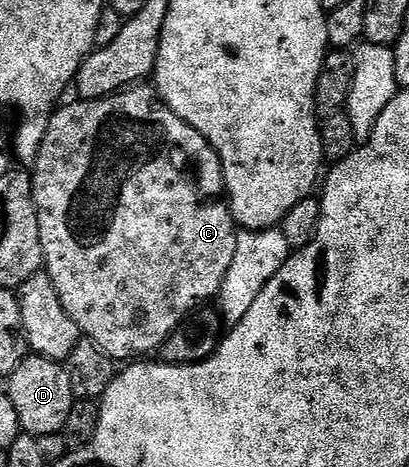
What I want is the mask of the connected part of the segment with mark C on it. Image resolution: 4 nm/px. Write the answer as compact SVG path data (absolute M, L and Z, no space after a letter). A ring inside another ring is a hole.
M132 86L132 87L130 87L130 88L124 88L124 89L123 89L123 91L121 91L121 92L115 92L115 93L114 93L114 94L113 94L113 95L111 95L111 96L107 96L107 97L105 97L105 98L104 98L104 99L103 99L103 100L81 100L81 99L76 99L76 100L75 100L75 101L74 101L74 103L75 103L75 104L67 104L67 103L64 103L64 104L63 104L63 105L62 105L62 107L60 107L60 108L59 108L59 109L58 109L58 111L56 111L56 112L55 112L55 113L54 113L54 115L52 115L52 118L51 118L51 121L50 121L50 122L49 122L49 126L48 126L48 127L47 127L47 133L46 133L46 134L45 134L45 138L44 138L44 139L43 139L43 145L42 145L42 146L41 146L41 150L40 150L40 151L39 151L39 156L38 156L38 158L36 158L36 159L35 159L35 162L34 162L34 165L33 165L33 179L34 179L34 182L35 182L35 205L36 205L36 206L37 206L37 222L38 222L38 223L39 223L39 229L40 229L40 230L41 230L41 246L42 246L42 247L43 247L43 262L44 262L44 265L45 265L45 271L46 271L46 273L47 273L47 275L48 275L48 276L51 276L51 277L52 277L52 278L53 278L53 286L57 286L57 290L58 290L58 291L59 291L59 297L60 297L60 298L61 298L61 302L62 302L62 303L63 303L63 305L64 305L64 306L65 306L65 310L66 310L66 311L67 311L67 313L68 313L68 314L69 314L69 318L73 318L73 322L77 322L77 326L78 326L78 327L79 327L79 330L80 330L80 333L82 333L82 335L83 335L83 336L84 336L84 337L86 337L86 339L89 339L89 340L92 340L92 342L94 342L94 343L95 343L95 344L96 344L96 345L97 345L97 346L98 346L98 348L100 348L100 350L102 350L102 352L104 352L104 354L105 354L105 355L106 355L106 356L110 356L110 357L111 357L111 359L112 359L112 360L114 360L114 361L116 361L116 362L122 362L122 360L127 360L127 361L123 361L123 362L131 362L131 361L134 361L134 360L135 360L135 359L136 359L136 358L147 358L147 357L150 357L150 356L147 356L147 355L149 355L149 354L150 354L150 352L155 352L155 353L158 353L158 352L159 352L159 351L160 351L160 349L162 349L162 347L163 347L163 344L164 344L164 343L165 343L165 341L166 341L166 340L168 340L168 339L169 339L169 337L170 337L170 336L172 336L172 335L173 335L173 334L174 334L174 333L175 333L175 332L176 332L176 331L177 331L177 329L179 329L179 328L180 328L180 327L181 327L181 325L182 325L182 324L183 324L183 323L184 323L184 321L186 321L186 319L187 319L187 317L188 317L188 316L190 316L190 315L192 315L192 313L194 313L194 312L195 312L195 311L196 311L196 310L199 310L199 309L202 309L202 308L203 308L203 307L204 307L204 304L205 304L205 302L211 302L211 301L214 301L214 300L215 300L215 299L216 299L216 297L218 297L218 295L219 295L219 291L220 291L220 290L221 290L221 286L222 286L222 285L223 285L223 283L224 283L224 282L225 282L225 274L229 274L229 265L231 265L231 263L233 263L233 254L234 254L234 253L235 253L235 251L236 251L236 250L237 250L237 238L238 238L238 237L239 237L239 232L238 232L238 231L237 231L237 225L236 225L236 223L235 223L235 219L233 219L233 217L231 217L231 210L230 210L230 207L228 207L228 205L227 205L227 204L226 204L226 203L223 203L223 204L206 204L206 202L205 202L205 201L203 201L203 196L202 196L202 194L201 194L201 193L199 193L199 188L200 188L200 190L201 190L201 191L203 191L203 192L204 192L204 194L205 194L205 195L207 195L207 196L215 196L215 195L217 195L217 194L218 194L218 192L219 192L219 195L220 195L220 193L222 193L222 192L223 192L223 191L224 191L224 188L225 188L225 185L224 185L224 183L223 183L223 163L222 163L222 162L220 162L220 160L219 160L219 156L218 156L218 154L217 154L217 153L215 153L215 148L214 148L214 146L213 146L213 145L212 145L212 144L211 144L211 143L209 143L209 141L207 141L207 140L206 140L206 138L204 138L204 137L203 137L203 136L202 136L202 134L201 134L201 133L199 133L199 132L198 132L198 131L197 131L197 130L193 130L193 126L189 126L189 125L188 125L188 124L187 124L187 123L185 123L185 122L184 122L184 120L182 120L182 119L181 119L181 118L177 118L177 114L173 114L173 110L172 110L172 109L171 109L171 107L169 107L169 105L167 105L167 104L166 104L166 102L164 102L164 101L163 101L163 100L162 100L162 98L161 98L161 97L160 97L160 96L159 96L159 94L158 94L158 91L156 91L156 89L155 89L155 88L154 88L154 87L151 87L151 86ZM187 167L191 167L191 168L195 168L195 180L196 180L196 182L197 182L197 183L199 183L199 188L198 188L198 186L197 186L197 185L195 185L195 184L194 184L194 182L193 182L193 181L191 181L191 176L190 176L190 174L189 174L189 173L187 173Z

